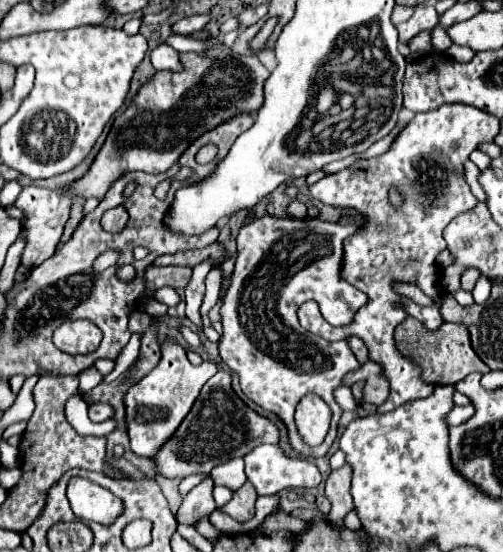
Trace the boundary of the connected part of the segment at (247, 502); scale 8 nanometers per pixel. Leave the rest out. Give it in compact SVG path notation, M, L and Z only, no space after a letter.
M246 481L238 491L234 491L234 497L230 503L226 503L222 509L236 521L244 523L254 517L254 503L256 503L256 489L250 481Z

